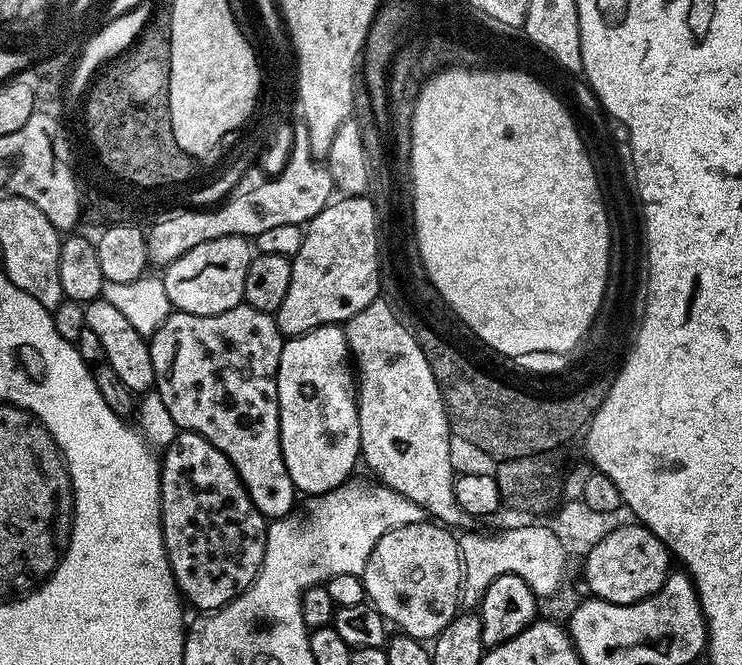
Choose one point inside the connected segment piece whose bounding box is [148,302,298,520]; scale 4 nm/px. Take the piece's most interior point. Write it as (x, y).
(217, 375)

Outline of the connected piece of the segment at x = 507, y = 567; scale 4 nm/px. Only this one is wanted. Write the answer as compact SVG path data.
M535 522L530 526L500 531L468 530L459 537L462 565L462 600L465 605L479 605L494 578L502 574L514 574L530 586L538 598L552 596L564 584L568 576L570 555L555 537L547 523Z

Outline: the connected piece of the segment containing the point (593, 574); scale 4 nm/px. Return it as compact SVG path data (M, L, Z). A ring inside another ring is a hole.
M639 522L613 530L589 549L584 576L593 597L615 604L633 604L653 596L664 585L670 571L668 547Z

